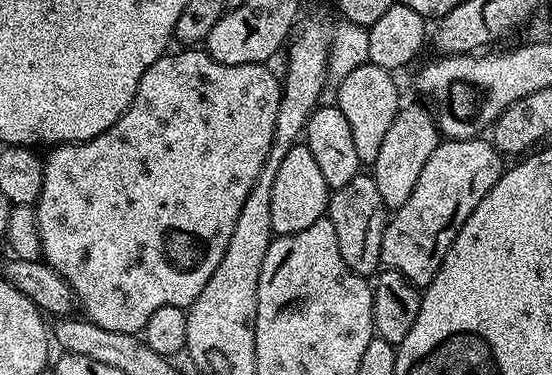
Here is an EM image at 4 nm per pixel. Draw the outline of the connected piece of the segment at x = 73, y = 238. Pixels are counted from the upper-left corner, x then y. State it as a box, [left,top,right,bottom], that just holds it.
[35,49,281,335]

